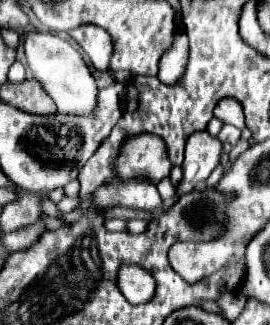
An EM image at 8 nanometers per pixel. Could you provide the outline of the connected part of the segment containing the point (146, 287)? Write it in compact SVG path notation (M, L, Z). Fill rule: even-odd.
M125 263L119 269L119 289L133 305L150 301L156 290L156 281L151 273L143 271L143 267L135 267L133 263Z

